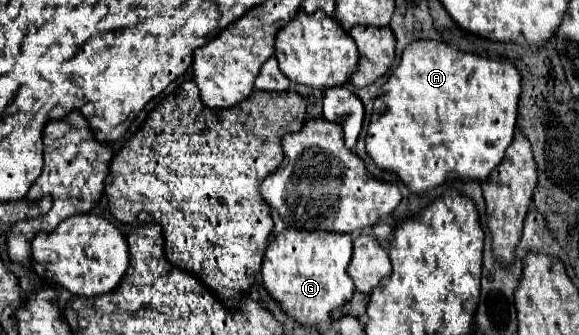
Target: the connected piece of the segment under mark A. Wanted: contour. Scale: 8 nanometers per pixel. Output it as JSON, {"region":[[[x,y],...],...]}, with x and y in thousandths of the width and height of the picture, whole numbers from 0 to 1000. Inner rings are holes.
{"region":[[[712,119],[701,143],[701,155],[694,155],[691,173],[691,197],[684,197],[684,209],[674,221],[674,233],[667,239],[667,251],[656,263],[660,275],[649,287],[646,299],[646,334],[636,370],[636,400],[632,400],[632,448],[642,466],[642,478],[663,501],[663,507],[677,507],[691,525],[691,537],[715,573],[715,579],[732,579],[760,549],[767,549],[774,531],[798,531],[798,537],[836,537],[870,472],[870,448],[881,436],[884,424],[884,400],[888,400],[888,376],[891,376],[891,340],[895,340],[895,293],[898,293],[898,221],[888,203],[884,185],[874,179],[846,179],[836,167],[819,167],[812,155],[798,155],[791,143],[784,143],[781,131],[770,131],[763,119]]]}

